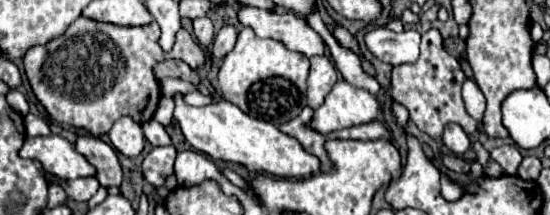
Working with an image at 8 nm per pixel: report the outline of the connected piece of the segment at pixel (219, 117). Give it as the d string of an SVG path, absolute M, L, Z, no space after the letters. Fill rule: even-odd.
M175 94L175 122L179 124L185 140L201 154L213 160L227 160L245 166L249 172L273 174L279 178L301 178L319 172L321 162L309 154L299 140L283 134L275 124L257 120L241 112L235 104L221 100L203 108L187 106L181 94Z

